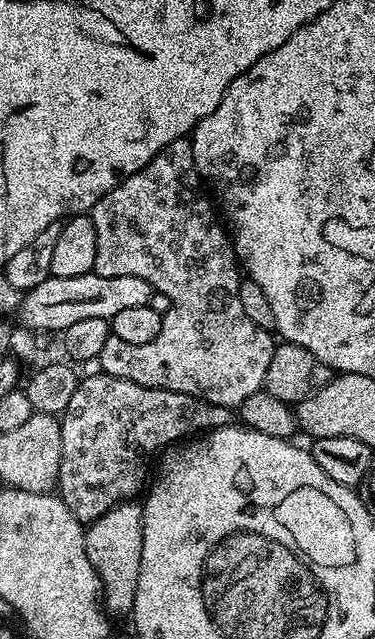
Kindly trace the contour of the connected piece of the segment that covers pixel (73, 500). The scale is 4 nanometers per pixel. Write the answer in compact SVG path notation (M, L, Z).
M102 372L94 373L88 378L80 377L77 392L69 399L69 408L63 410L59 424L61 472L57 493L84 524L105 516L119 502L138 499L149 482L147 465L151 457L153 462L156 455L172 444L233 422L232 407L209 404L181 392L133 384L133 380L121 380Z

